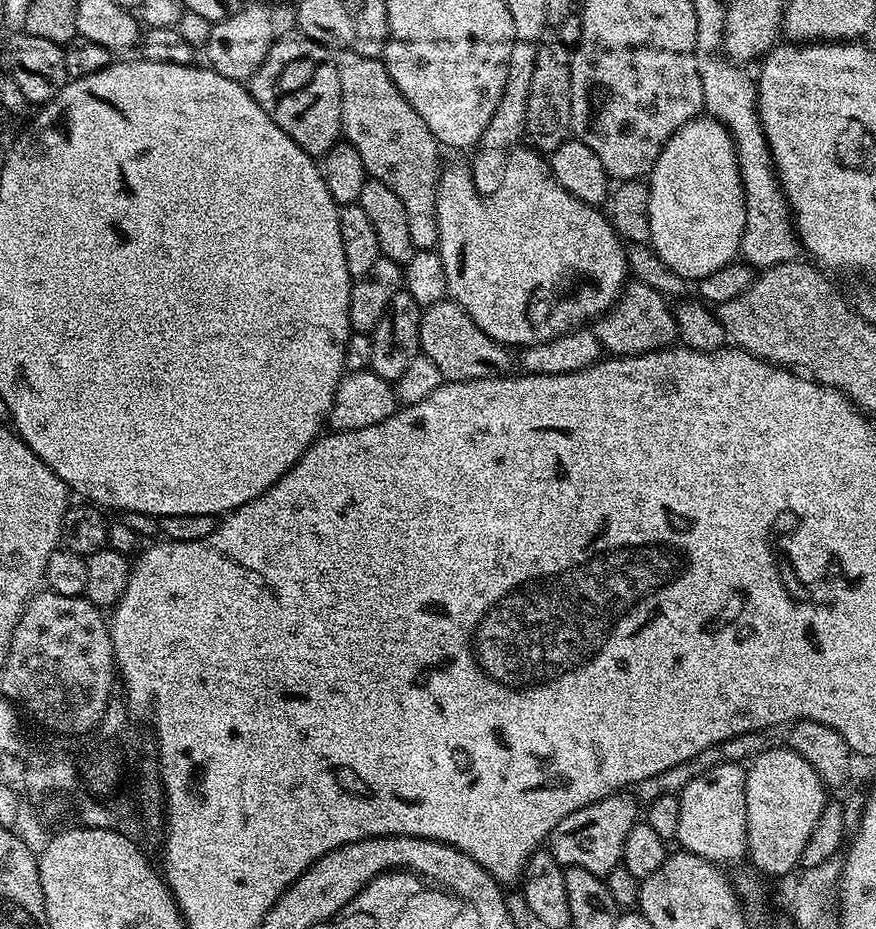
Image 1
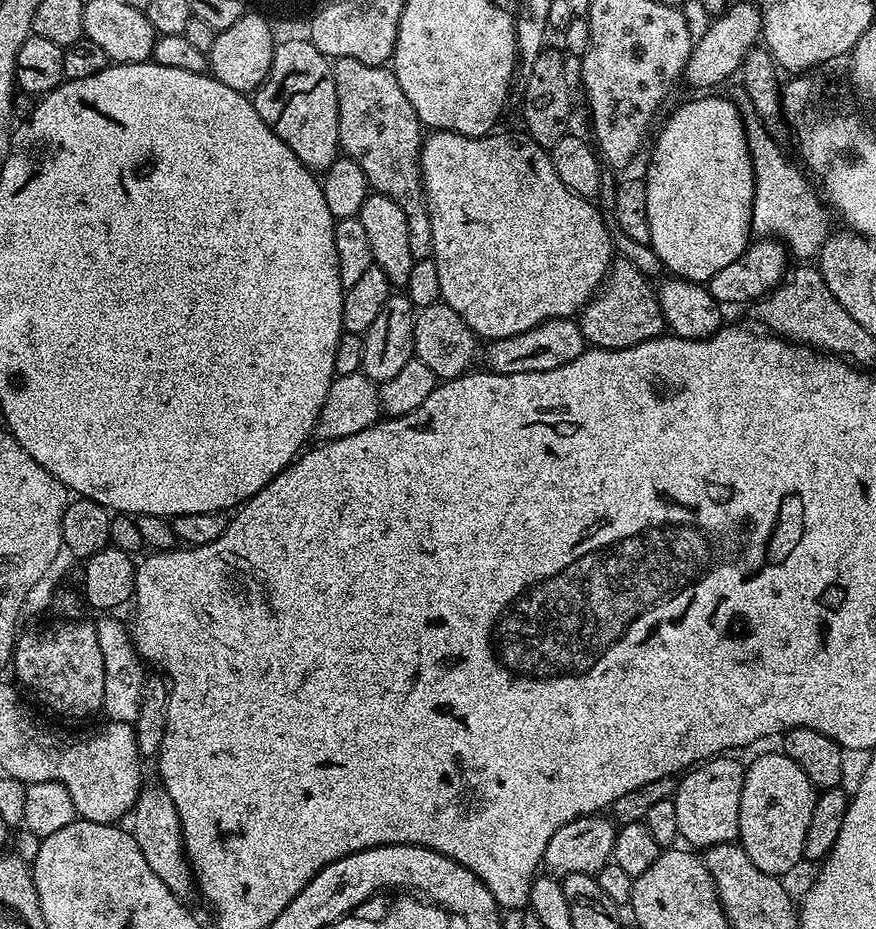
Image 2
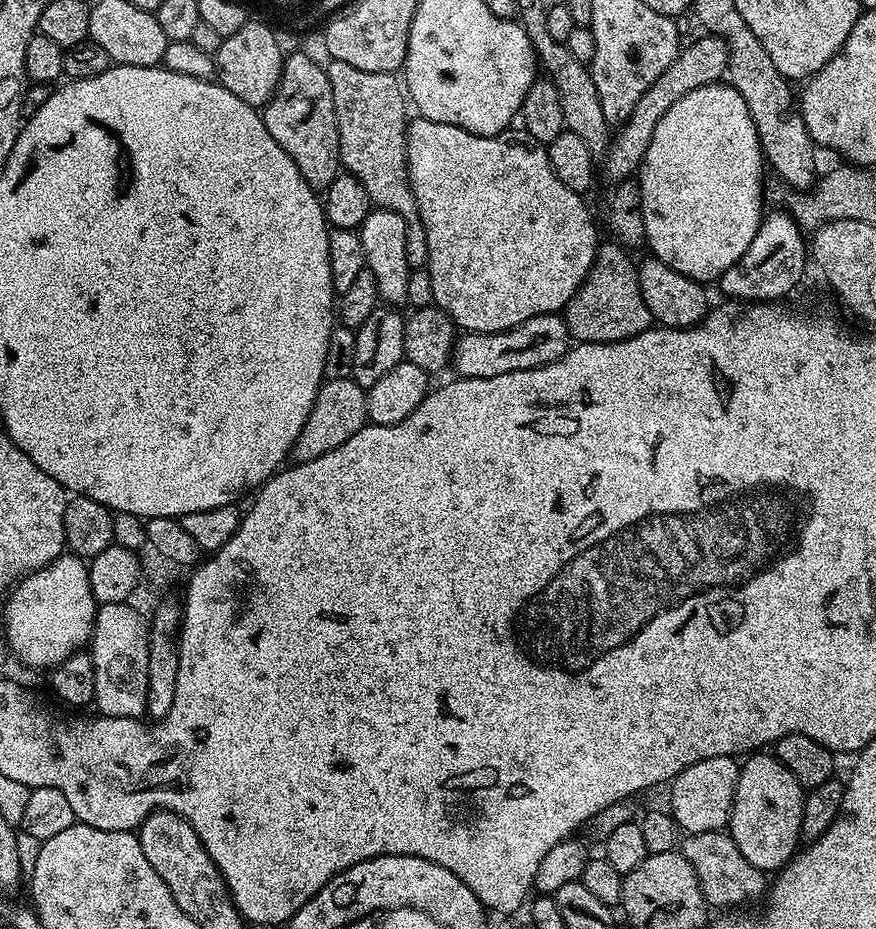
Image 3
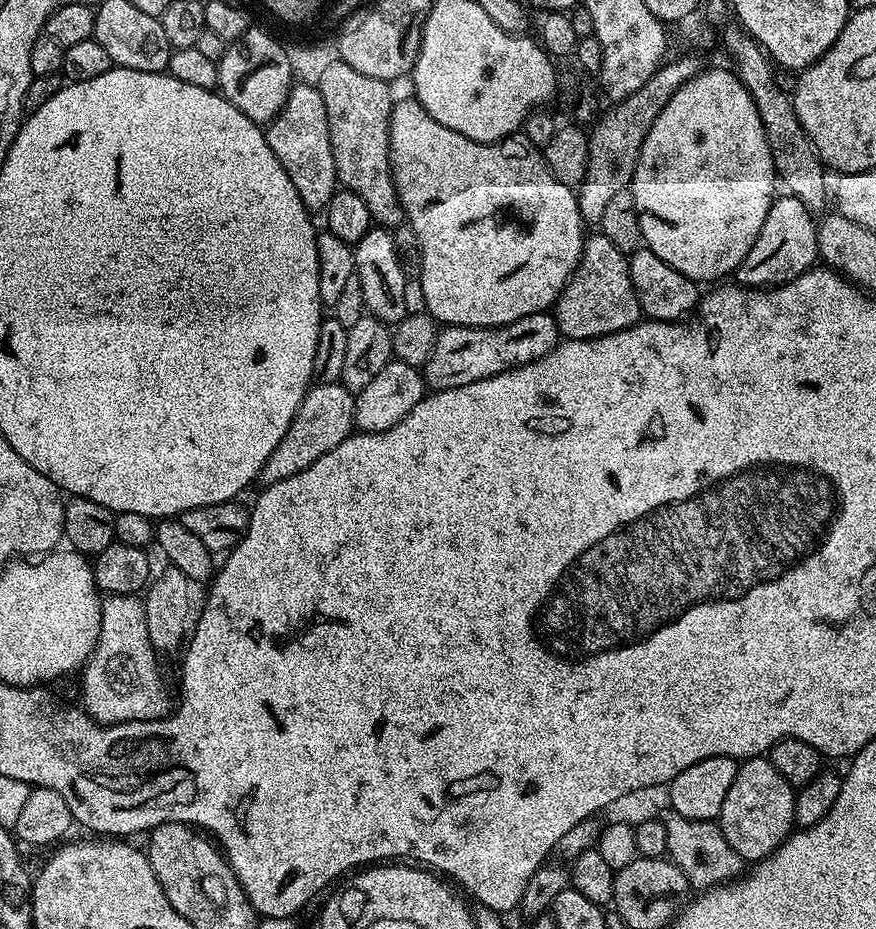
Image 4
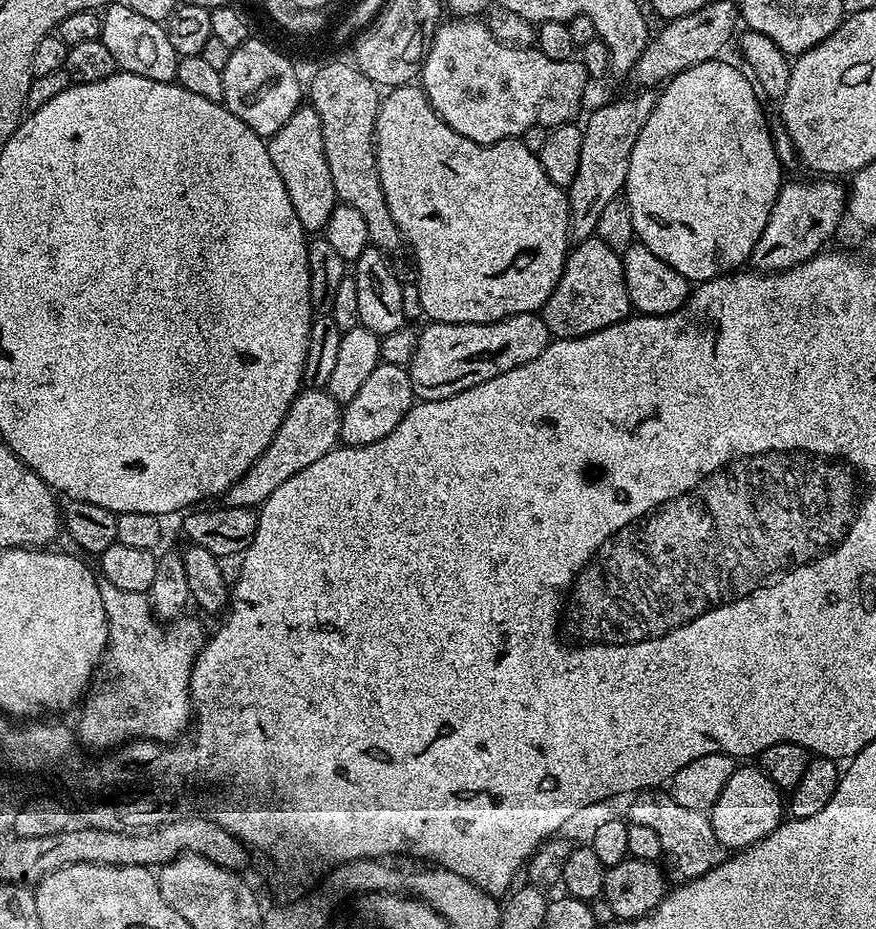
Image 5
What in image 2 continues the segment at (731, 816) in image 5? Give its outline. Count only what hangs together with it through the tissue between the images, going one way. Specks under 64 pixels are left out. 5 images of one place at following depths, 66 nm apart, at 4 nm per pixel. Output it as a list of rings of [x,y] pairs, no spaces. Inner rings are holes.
[[[783,751],[764,752],[745,767],[742,802],[738,806],[738,843],[758,870],[784,878],[796,863],[801,863],[817,795],[816,785],[806,778],[802,766]]]

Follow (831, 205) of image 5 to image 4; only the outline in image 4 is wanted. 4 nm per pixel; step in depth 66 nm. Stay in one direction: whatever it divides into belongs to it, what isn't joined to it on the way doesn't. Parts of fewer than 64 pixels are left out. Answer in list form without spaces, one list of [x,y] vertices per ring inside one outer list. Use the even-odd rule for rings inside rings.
[[[777,195],[770,206],[770,214],[766,214],[766,222],[762,222],[758,238],[754,238],[754,246],[750,246],[750,254],[746,254],[736,269],[735,279],[758,289],[788,284],[807,272],[817,263],[820,250],[816,237],[818,224],[815,219],[812,221],[812,216],[813,213],[797,196]]]

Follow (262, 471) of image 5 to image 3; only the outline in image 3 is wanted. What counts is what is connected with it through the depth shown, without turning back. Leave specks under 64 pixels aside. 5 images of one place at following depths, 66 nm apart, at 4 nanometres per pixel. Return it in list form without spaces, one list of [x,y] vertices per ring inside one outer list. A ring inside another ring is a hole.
[[[350,378],[325,380],[314,398],[314,406],[310,410],[306,426],[302,426],[302,434],[298,434],[298,438],[292,443],[291,459],[296,462],[310,462],[314,458],[322,458],[322,454],[334,450],[334,446],[342,446],[346,438],[354,438],[354,434],[358,434],[358,430],[362,430],[367,423],[366,389]]]

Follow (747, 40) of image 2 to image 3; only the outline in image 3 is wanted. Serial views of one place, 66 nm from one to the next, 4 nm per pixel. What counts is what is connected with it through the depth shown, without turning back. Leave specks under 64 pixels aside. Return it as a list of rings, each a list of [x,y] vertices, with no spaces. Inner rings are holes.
[[[700,34],[693,44],[685,43],[681,47],[680,53],[674,58],[670,66],[666,66],[665,72],[638,98],[634,110],[628,116],[626,123],[619,129],[620,132],[611,137],[608,154],[604,157],[602,172],[612,179],[612,182],[623,182],[633,175],[639,169],[641,162],[644,160],[646,150],[650,146],[650,138],[654,138],[654,126],[690,90],[698,90],[707,84],[717,83],[727,73],[728,70],[728,47],[719,36],[711,34]]]

